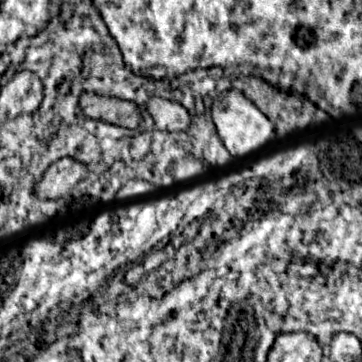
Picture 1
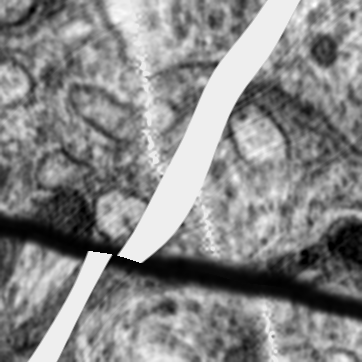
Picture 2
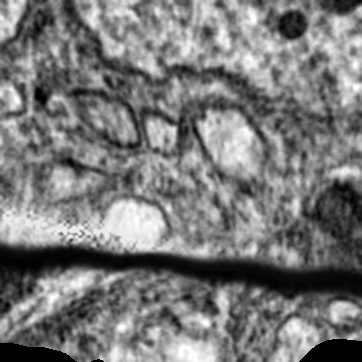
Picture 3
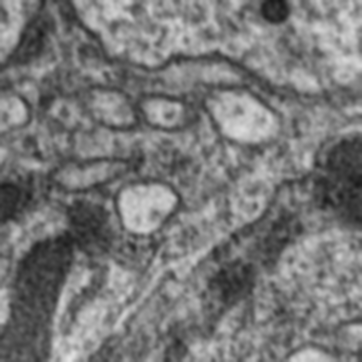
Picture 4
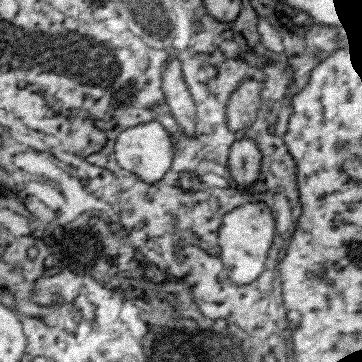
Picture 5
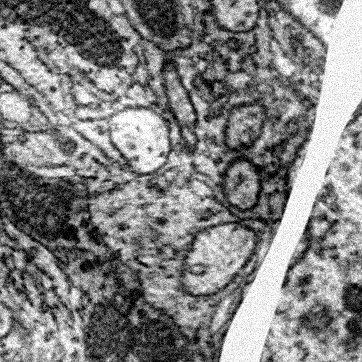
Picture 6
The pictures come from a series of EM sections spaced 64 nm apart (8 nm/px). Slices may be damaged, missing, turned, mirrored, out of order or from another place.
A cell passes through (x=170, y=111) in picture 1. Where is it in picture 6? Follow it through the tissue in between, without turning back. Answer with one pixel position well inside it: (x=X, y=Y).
(x=242, y=188)

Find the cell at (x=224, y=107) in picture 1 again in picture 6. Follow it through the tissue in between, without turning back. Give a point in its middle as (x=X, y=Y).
(x=222, y=251)

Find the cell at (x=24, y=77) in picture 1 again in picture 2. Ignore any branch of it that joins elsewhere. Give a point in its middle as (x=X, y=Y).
(x=10, y=84)

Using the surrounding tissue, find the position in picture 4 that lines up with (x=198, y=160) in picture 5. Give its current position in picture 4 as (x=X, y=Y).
(x=164, y=159)

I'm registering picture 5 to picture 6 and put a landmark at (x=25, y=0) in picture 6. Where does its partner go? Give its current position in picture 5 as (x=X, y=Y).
(x=12, y=48)

